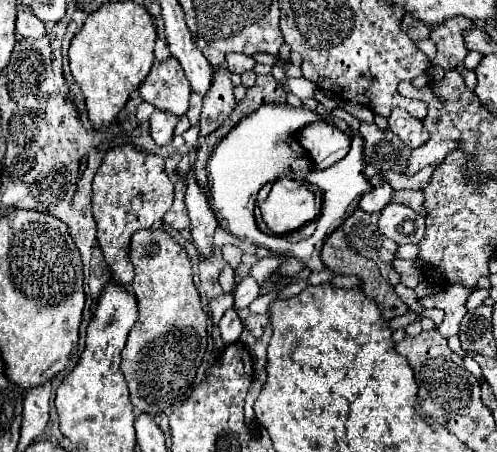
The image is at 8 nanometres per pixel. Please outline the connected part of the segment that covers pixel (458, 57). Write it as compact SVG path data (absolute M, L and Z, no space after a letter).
M452 17L452 19L432 27L430 39L436 43L438 53L434 59L429 60L430 68L440 65L444 69L452 69L462 63L462 59L468 55L462 31L470 29L470 27L474 27L474 23L464 17Z

